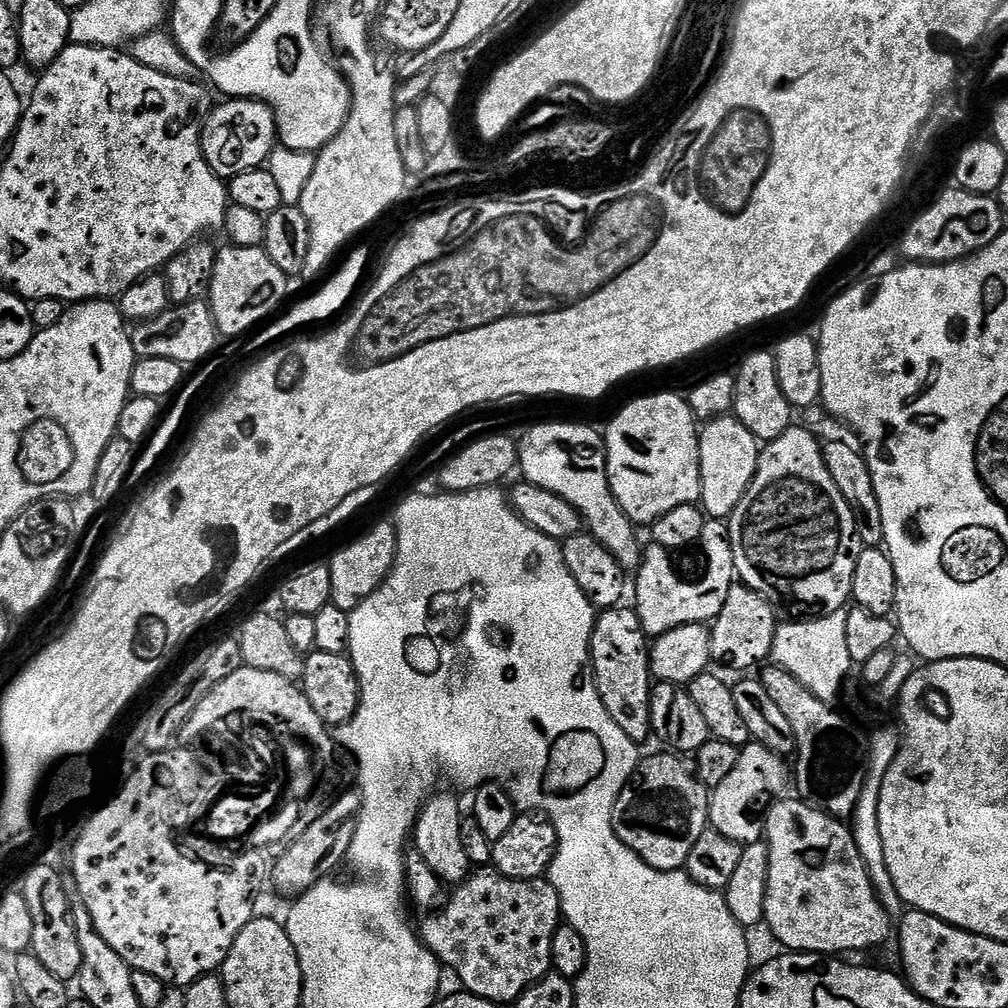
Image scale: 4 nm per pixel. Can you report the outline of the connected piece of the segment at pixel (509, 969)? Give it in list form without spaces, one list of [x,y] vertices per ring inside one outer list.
[[[476,870],[468,879],[455,885],[456,892],[447,897],[439,910],[433,911],[418,928],[424,945],[460,979],[459,987],[478,998],[486,998],[498,1006],[515,1005],[516,1000],[531,984],[536,984],[552,971],[550,942],[562,923],[560,899],[551,880],[515,880],[495,870]]]

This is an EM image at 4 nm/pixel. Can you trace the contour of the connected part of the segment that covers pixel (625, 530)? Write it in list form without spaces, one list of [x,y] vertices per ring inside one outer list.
[[[533,423],[518,440],[518,468],[521,473],[524,471],[523,479],[542,490],[550,490],[550,494],[558,494],[558,498],[566,498],[580,512],[587,531],[618,558],[620,565],[626,570],[639,568],[642,543],[636,537],[638,528],[620,509],[610,490],[603,435],[588,424],[540,423]]]

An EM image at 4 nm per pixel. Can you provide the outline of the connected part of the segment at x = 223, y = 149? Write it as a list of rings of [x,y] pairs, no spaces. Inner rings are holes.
[[[232,98],[224,103],[228,104],[217,103],[208,113],[208,118],[204,122],[202,150],[206,162],[214,170],[214,174],[221,178],[231,178],[237,176],[239,172],[245,172],[251,168],[265,167],[268,163],[268,157],[278,144],[278,125],[275,112],[260,100]]]

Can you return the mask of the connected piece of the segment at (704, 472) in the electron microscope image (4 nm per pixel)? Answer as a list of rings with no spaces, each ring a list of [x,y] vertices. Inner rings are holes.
[[[732,414],[707,421],[699,429],[699,434],[700,499],[698,503],[703,508],[705,517],[727,521],[738,506],[738,502],[742,502],[742,498],[758,470],[762,444]]]

